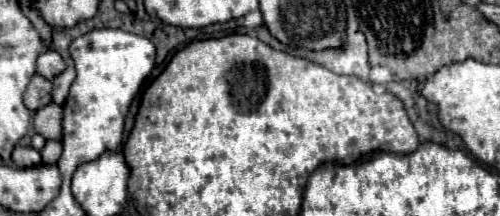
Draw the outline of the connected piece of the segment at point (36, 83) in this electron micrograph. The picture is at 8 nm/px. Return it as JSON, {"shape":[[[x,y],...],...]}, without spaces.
{"shape":[[[35,74],[31,78],[27,90],[25,90],[25,106],[35,112],[35,110],[51,104],[51,88],[53,86],[51,86],[49,80],[45,80],[43,76]]]}

